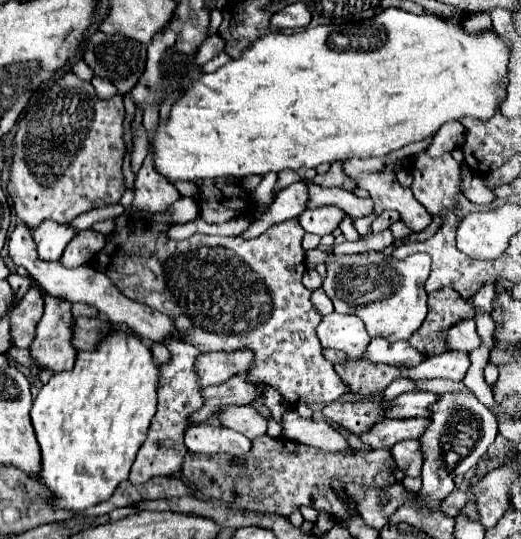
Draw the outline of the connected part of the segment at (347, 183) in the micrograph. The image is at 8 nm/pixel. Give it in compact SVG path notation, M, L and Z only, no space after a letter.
M333 162L329 172L317 174L313 178L313 182L321 184L321 186L339 186L339 188L345 188L345 190L355 190L355 182L351 182L349 176L343 172L341 162Z

